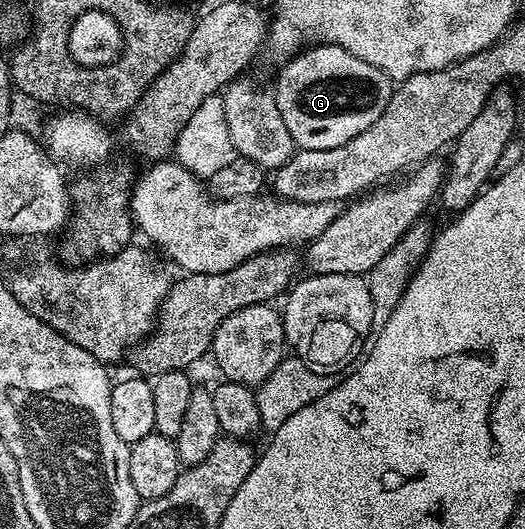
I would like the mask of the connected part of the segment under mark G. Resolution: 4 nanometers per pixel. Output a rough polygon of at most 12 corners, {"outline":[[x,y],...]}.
{"outline":[[337,45],[287,58],[274,86],[300,149],[342,147],[391,77]]}

